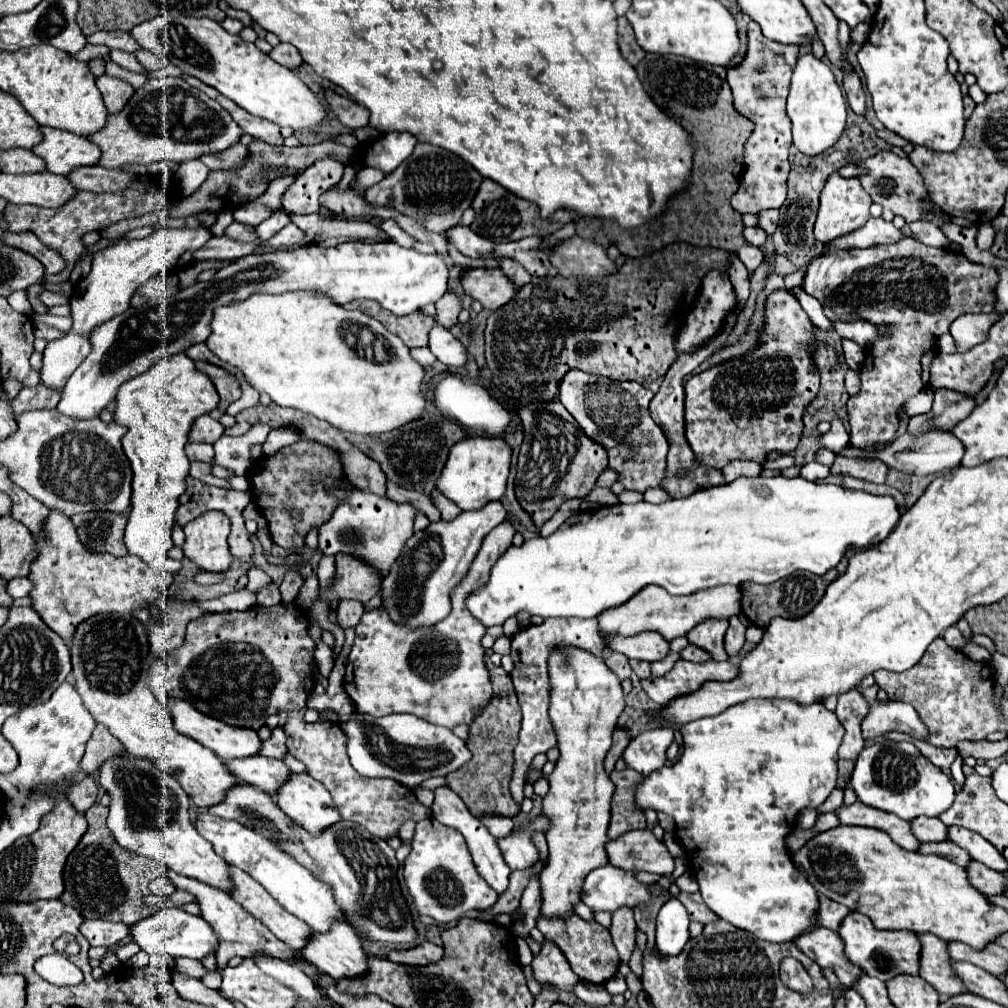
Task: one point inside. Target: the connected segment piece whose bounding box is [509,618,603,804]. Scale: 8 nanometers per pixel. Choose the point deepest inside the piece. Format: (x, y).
(530, 647)

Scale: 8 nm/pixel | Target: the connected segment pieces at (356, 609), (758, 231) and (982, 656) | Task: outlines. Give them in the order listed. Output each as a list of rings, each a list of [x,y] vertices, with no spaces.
[[[341,600],[337,606],[337,616],[339,616],[339,626],[355,626],[363,614],[363,604],[357,600]]]
[[[755,226],[755,228],[745,228],[743,236],[747,238],[747,242],[749,242],[751,246],[761,246],[761,244],[767,240],[767,232],[765,232],[763,228],[759,228],[759,226]]]
[[[969,642],[965,648],[963,648],[963,652],[971,658],[971,660],[975,660],[975,662],[989,662],[989,652],[983,648],[983,646],[979,646],[979,644],[973,644],[973,642]]]

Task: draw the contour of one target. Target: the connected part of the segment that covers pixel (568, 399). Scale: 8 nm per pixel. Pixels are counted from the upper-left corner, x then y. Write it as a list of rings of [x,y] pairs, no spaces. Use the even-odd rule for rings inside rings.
[[[573,368],[559,382],[557,398],[573,414],[585,434],[607,448],[609,466],[621,474],[619,482],[625,490],[645,492],[665,480],[665,456],[669,442],[661,426],[657,426],[649,416],[649,402],[653,398],[649,388],[637,382],[611,382],[605,376],[595,376]]]

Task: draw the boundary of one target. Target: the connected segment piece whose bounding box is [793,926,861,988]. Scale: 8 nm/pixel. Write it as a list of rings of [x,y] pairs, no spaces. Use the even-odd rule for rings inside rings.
[[[817,926],[809,932],[803,932],[793,940],[793,944],[821,968],[831,968],[837,974],[839,982],[847,988],[851,988],[857,976],[861,976],[861,970],[849,966],[845,958],[841,958],[841,938],[837,938],[837,932],[829,928]]]

